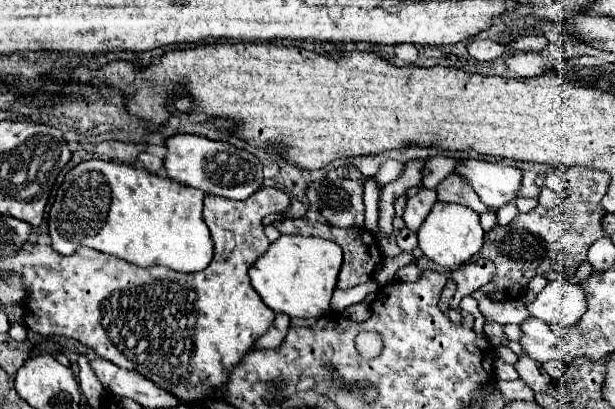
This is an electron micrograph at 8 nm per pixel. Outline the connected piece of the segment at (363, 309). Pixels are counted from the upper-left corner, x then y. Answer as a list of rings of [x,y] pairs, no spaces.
[[[358,302],[358,304],[352,304],[346,308],[346,316],[352,318],[354,322],[364,322],[370,318],[370,308],[364,302]]]

